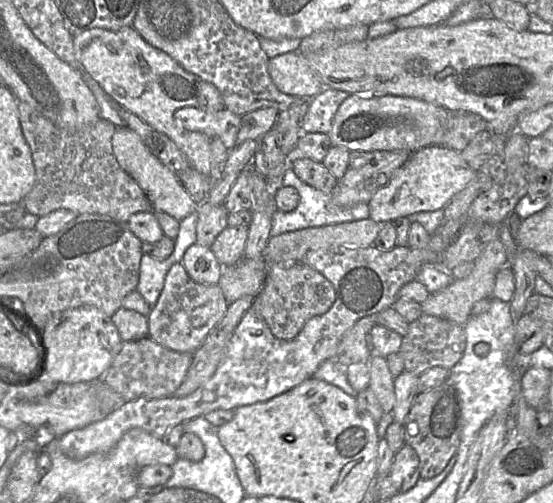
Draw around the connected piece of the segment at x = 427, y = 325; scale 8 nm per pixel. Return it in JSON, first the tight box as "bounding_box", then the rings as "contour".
{"bounding_box":[398,314,465,376],"contour":[[[422,314],[409,323],[398,353],[403,359],[404,371],[420,376],[433,367],[450,370],[461,359],[464,349],[465,334],[462,326],[444,318]]]}

